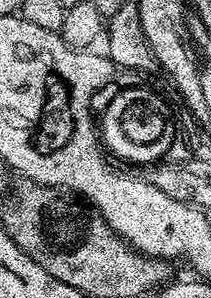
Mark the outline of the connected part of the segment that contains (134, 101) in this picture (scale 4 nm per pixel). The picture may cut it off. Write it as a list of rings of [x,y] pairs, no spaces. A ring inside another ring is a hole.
[[[129,87],[121,90],[107,105],[102,119],[99,119],[99,135],[106,150],[131,163],[158,162],[166,156],[172,141],[177,137],[177,123],[175,115],[166,101],[151,89],[143,87]]]

